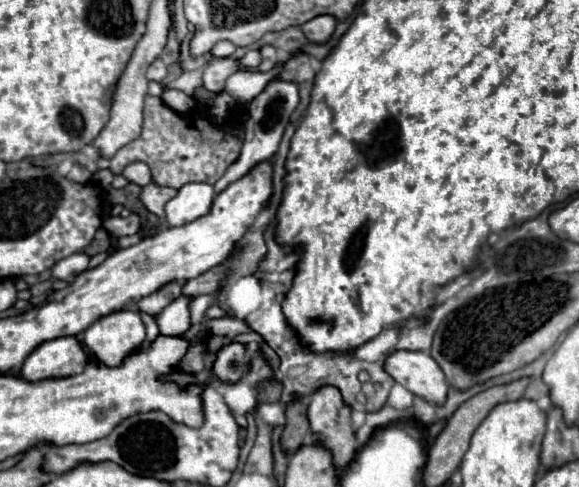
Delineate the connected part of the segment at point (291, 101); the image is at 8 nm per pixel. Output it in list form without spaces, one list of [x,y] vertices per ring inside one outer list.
[[[274,76],[266,88],[248,104],[248,118],[246,118],[246,134],[244,134],[244,144],[242,144],[242,152],[238,156],[238,160],[230,166],[230,170],[226,170],[226,174],[216,182],[216,192],[222,192],[230,182],[242,178],[242,174],[246,174],[252,166],[256,166],[258,162],[264,162],[264,160],[270,160],[276,150],[278,150],[278,144],[282,140],[282,134],[284,134],[284,128],[288,126],[290,122],[290,116],[292,112],[296,110],[300,102],[300,94],[298,94],[298,84],[296,82],[288,82],[288,80],[282,80],[280,76]]]

